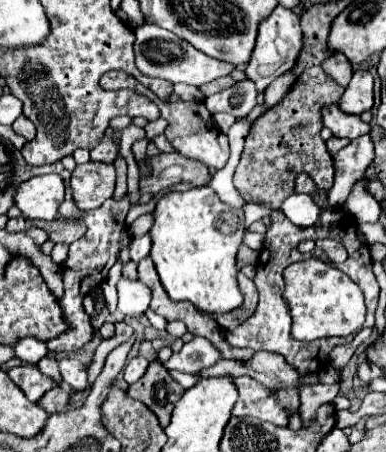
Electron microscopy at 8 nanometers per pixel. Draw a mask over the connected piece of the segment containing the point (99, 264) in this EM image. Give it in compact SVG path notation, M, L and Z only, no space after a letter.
M57 161L53 165L45 165L45 167L39 167L39 175L41 173L57 173L61 175L65 181L67 181L67 191L65 191L65 201L63 201L63 207L59 209L59 215L65 219L65 221L71 221L71 223L81 223L87 227L85 235L81 239L77 239L75 243L69 245L69 255L67 259L63 261L61 265L61 275L63 275L63 287L65 287L65 293L63 297L59 299L61 303L61 309L63 309L63 315L71 321L73 325L73 331L65 331L63 335L55 337L47 341L47 347L49 351L53 353L69 353L69 351L79 351L83 345L87 345L91 339L93 339L93 331L91 331L91 319L89 315L85 313L83 309L83 297L97 285L101 285L105 279L107 279L107 273L109 269L115 265L117 261L117 255L121 249L125 249L131 241L125 233L125 217L129 213L129 207L131 207L131 201L129 201L129 195L123 195L123 199L113 199L109 197L101 207L93 209L93 211L81 211L73 197L71 197L71 185L69 185L69 177L71 173Z

